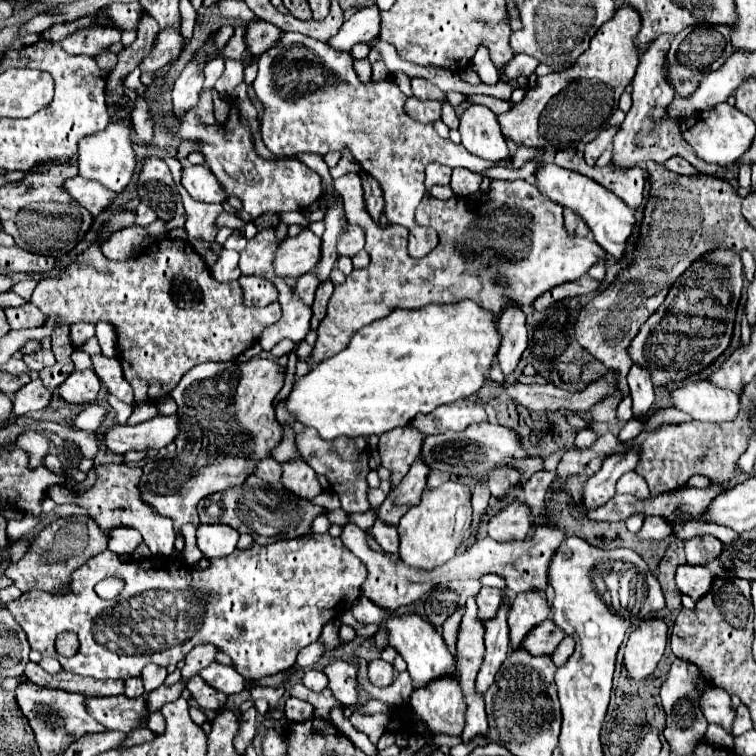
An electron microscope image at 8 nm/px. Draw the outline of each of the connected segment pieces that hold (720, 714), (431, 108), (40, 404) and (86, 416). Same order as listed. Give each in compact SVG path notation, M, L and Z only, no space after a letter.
M714 685L704 689L702 695L702 711L708 719L708 723L720 725L722 729L726 729L732 735L732 725L736 719L736 709L732 707L730 695Z
M410 97L406 101L406 105L404 105L404 111L414 121L422 121L422 123L434 125L442 117L442 103L438 103L438 101L418 101L418 99Z
M40 379L30 381L28 385L20 387L20 391L14 393L14 413L16 415L26 415L26 413L34 413L44 409L50 403L52 393L42 385Z
M88 405L74 421L72 421L72 425L76 427L76 429L88 429L88 431L96 431L98 427L100 427L100 423L102 423L102 417L104 417L104 413L106 413L106 409L104 407L100 407L100 405Z

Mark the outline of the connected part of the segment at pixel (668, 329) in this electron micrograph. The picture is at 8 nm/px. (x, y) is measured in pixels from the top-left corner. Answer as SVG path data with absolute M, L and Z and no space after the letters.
M728 249L710 251L686 269L686 273L672 285L660 309L650 315L630 345L632 361L650 371L654 387L698 373L726 351L742 287L744 271L740 255Z

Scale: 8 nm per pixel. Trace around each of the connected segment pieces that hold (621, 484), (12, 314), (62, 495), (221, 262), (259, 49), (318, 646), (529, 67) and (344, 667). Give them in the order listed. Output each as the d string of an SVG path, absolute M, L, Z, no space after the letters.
M628 471L626 475L622 475L622 479L618 479L618 483L616 483L616 491L618 493L632 493L638 499L650 497L650 489L648 489L646 481L636 471Z
M32 303L24 307L8 307L4 309L8 323L12 329L30 329L30 327L40 327L46 321L46 315Z
M108 463L108 465L94 465L96 483L84 495L76 495L66 487L50 487L47 496L56 503L78 503L90 509L90 517L100 525L104 531L112 531L114 527L134 527L144 537L144 543L150 547L154 557L170 557L174 551L174 521L158 515L154 507L150 507L138 495L138 479L142 469L138 465L128 463Z
M222 249L220 259L216 261L214 267L210 268L212 276L219 282L238 280L240 275L242 275L238 266L238 260L238 257L234 255L234 251Z
M256 21L256 23L246 25L246 51L252 57L262 55L266 49L270 49L278 41L280 33L282 29L266 21Z
M316 641L316 643L312 643L310 647L306 647L306 649L302 649L302 651L298 653L296 667L298 667L298 669L314 667L314 663L318 663L326 653L328 653L328 651L324 651L324 643Z
M516 55L510 63L506 63L506 67L500 67L498 73L504 75L506 79L510 79L510 81L516 81L516 77L520 77L520 75L530 77L536 67L538 67L538 61L534 57L530 57L530 55Z
M334 661L324 669L328 677L328 689L342 705L360 705L356 691L356 667L346 661Z

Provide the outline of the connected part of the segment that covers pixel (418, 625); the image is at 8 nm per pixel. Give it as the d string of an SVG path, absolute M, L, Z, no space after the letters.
M364 595L358 597L358 603L354 603L352 613L354 613L354 617L360 623L376 623L376 625L380 625L380 627L384 627L388 631L390 645L408 663L408 671L412 675L414 687L422 687L422 685L430 683L436 677L454 673L454 659L452 659L452 653L448 651L442 635L438 633L438 629L432 623L428 623L426 619L422 619L418 613L414 613L414 611L408 611L408 613L392 613L388 609L378 607L376 603L370 603L370 599L364 597Z

